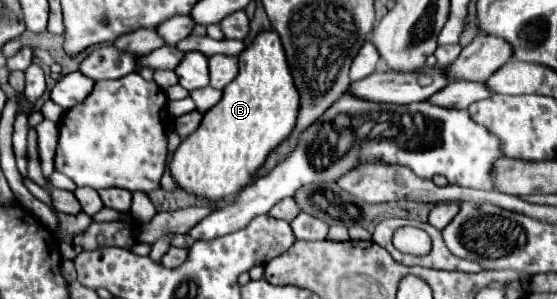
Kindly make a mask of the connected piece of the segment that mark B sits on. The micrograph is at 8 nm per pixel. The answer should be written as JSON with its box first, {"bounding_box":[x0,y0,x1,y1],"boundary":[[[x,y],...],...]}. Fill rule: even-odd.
{"bounding_box":[170,31,300,201],"boundary":[[[274,31],[260,33],[256,41],[246,47],[244,53],[240,53],[240,73],[224,89],[224,97],[220,99],[220,103],[204,113],[200,127],[190,137],[186,137],[174,151],[174,157],[170,161],[172,179],[178,187],[204,201],[232,197],[264,165],[266,155],[292,133],[298,117],[298,103],[300,97],[294,87],[294,79],[290,75],[280,37]]]}

